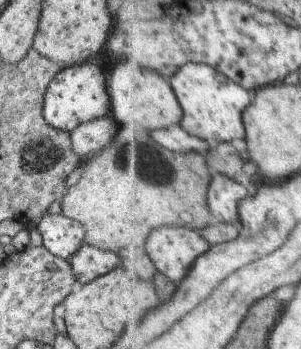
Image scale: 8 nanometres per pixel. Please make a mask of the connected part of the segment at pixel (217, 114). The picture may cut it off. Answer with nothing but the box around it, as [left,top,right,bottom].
[169,62,252,146]

